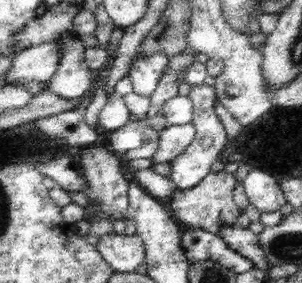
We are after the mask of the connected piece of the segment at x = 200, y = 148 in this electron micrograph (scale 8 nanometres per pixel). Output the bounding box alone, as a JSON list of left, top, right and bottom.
[169,80,228,190]

